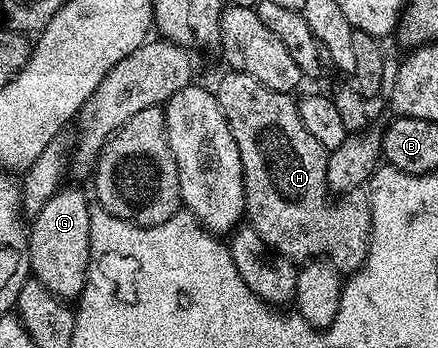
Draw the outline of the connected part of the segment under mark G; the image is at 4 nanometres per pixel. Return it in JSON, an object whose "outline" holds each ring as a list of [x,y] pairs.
{"outline":[[[63,186],[44,202],[44,210],[33,216],[28,228],[28,258],[33,279],[67,302],[77,301],[86,288],[86,275],[90,269],[90,209],[91,205],[86,204],[86,196],[80,189]]]}

